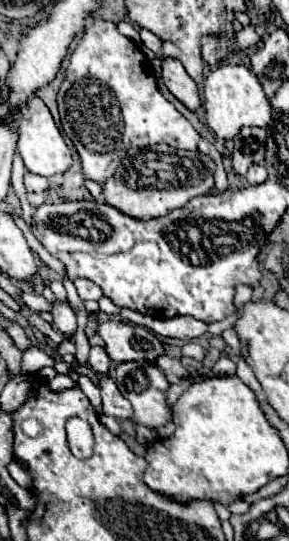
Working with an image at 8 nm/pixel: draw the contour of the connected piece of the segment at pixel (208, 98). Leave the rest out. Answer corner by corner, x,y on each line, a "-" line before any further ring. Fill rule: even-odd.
223,65
213,69
203,83
203,109
209,129
223,141
231,141
241,127
265,127
271,121
271,103
247,65

